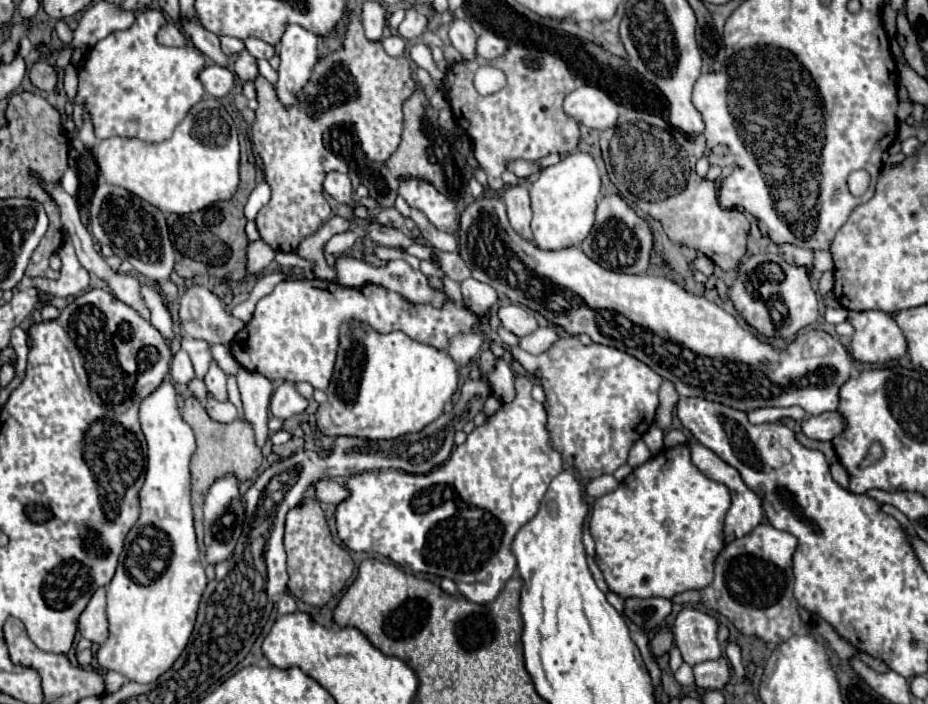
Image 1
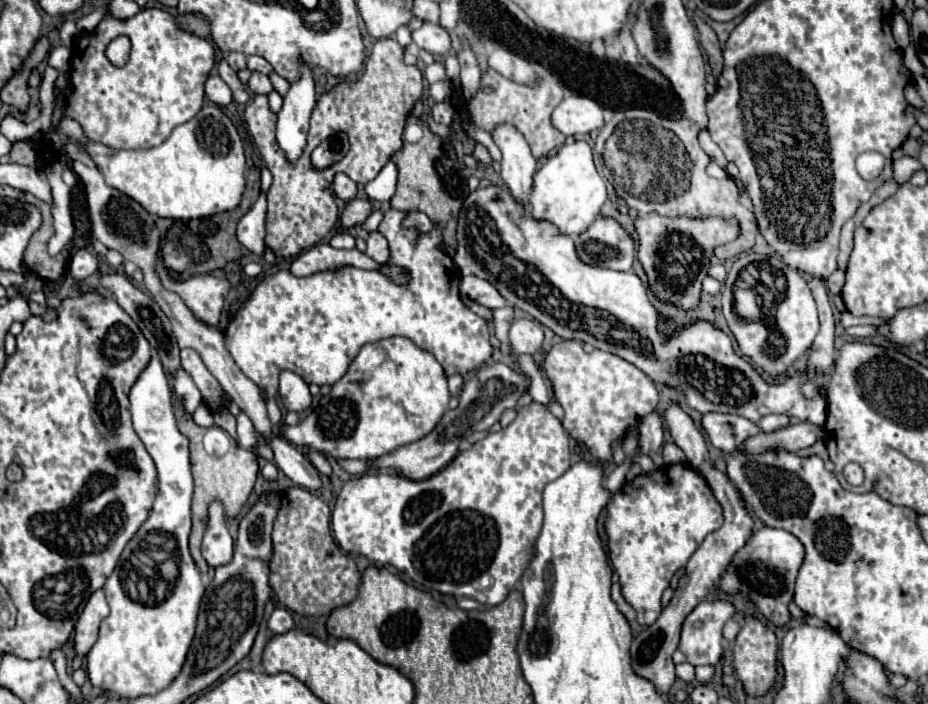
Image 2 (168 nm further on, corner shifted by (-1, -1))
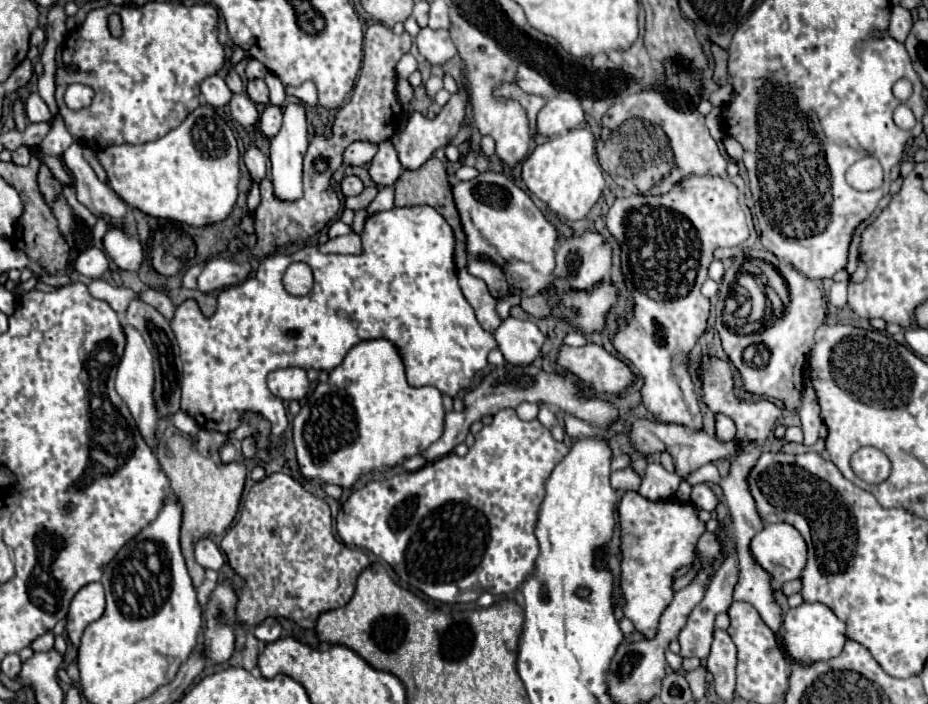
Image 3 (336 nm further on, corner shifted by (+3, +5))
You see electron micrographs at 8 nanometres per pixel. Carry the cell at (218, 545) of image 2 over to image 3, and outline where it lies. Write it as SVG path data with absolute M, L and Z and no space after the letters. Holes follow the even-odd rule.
M203 538L197 542L195 558L203 568L211 568L211 570L219 570L225 562L223 552L219 550L219 546L211 538Z

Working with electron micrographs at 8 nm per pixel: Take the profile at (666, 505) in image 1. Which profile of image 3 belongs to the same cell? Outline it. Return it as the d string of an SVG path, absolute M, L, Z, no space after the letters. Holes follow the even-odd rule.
M625 492L625 496L619 502L619 518L621 518L621 540L623 540L623 562L621 562L621 590L625 598L625 616L633 622L635 630L641 632L645 638L657 634L657 620L661 618L661 612L671 604L673 600L673 574L681 566L691 566L697 540L705 532L705 524L697 518L697 508L693 504L683 502L669 502L659 500L651 502L639 496L637 492Z

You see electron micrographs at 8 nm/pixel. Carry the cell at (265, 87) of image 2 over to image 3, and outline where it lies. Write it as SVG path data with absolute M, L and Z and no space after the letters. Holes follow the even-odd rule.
M251 80L247 84L247 96L257 104L263 104L263 106L269 104L269 88L263 80Z

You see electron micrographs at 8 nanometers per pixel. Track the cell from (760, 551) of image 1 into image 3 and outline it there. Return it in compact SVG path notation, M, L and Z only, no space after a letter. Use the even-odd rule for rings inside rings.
M765 524L751 540L753 558L773 576L773 588L781 590L787 580L801 576L807 564L807 546L803 536L791 524Z

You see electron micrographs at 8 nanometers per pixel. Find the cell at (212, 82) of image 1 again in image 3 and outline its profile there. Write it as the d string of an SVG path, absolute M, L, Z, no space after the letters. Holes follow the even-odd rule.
M219 74L209 76L209 78L205 78L205 80L201 82L201 94L203 94L203 98L205 98L211 106L215 106L215 108L227 106L229 100L231 100L231 96L233 96L233 92L227 88L223 76L219 76Z

